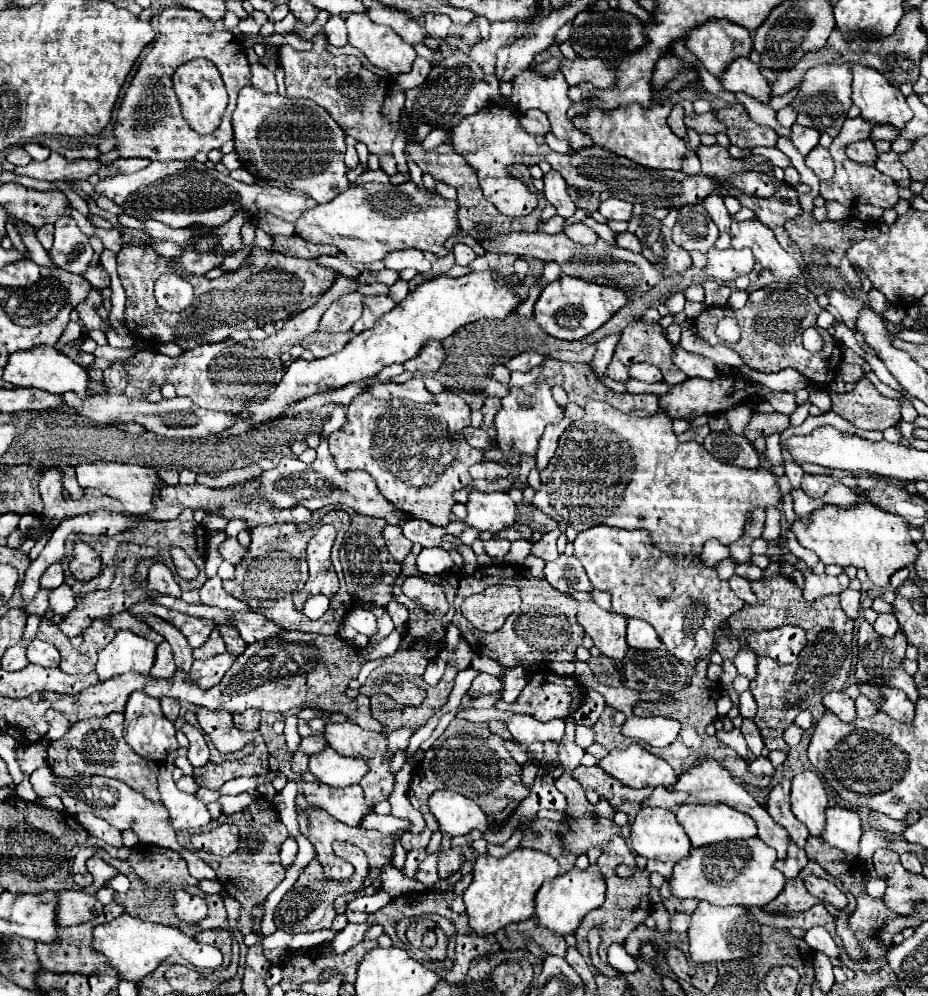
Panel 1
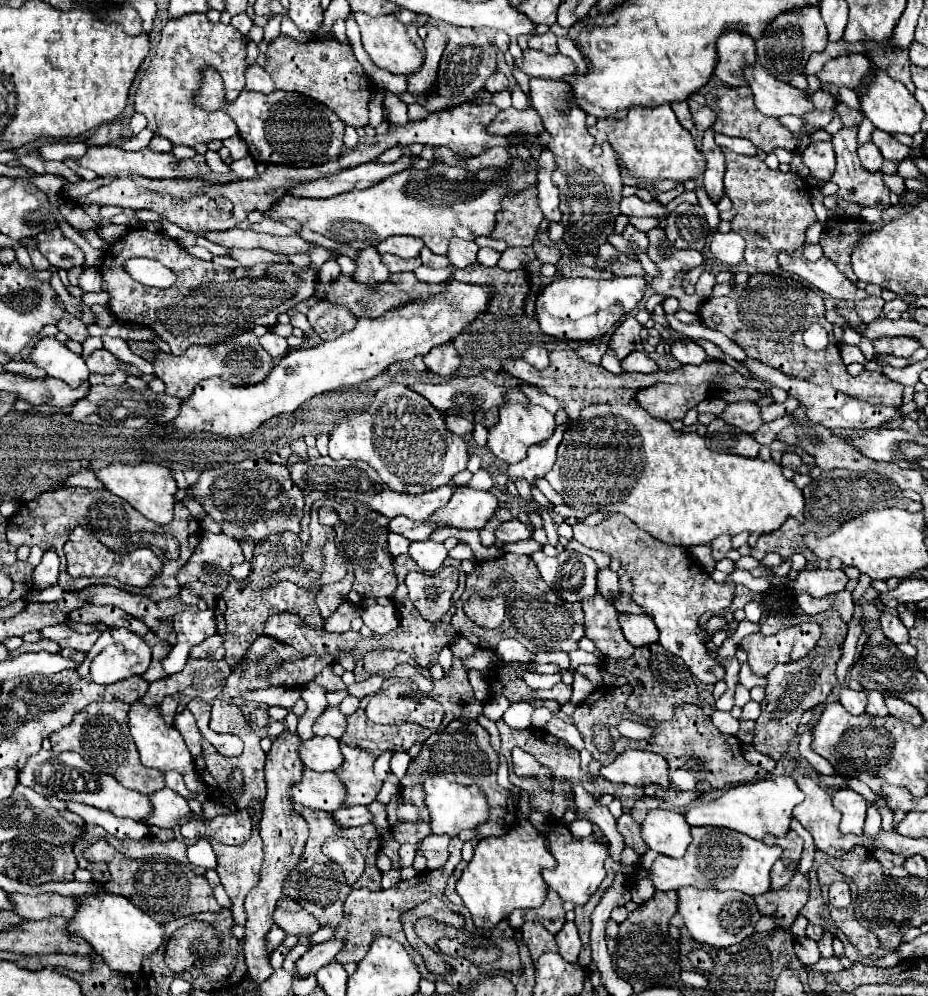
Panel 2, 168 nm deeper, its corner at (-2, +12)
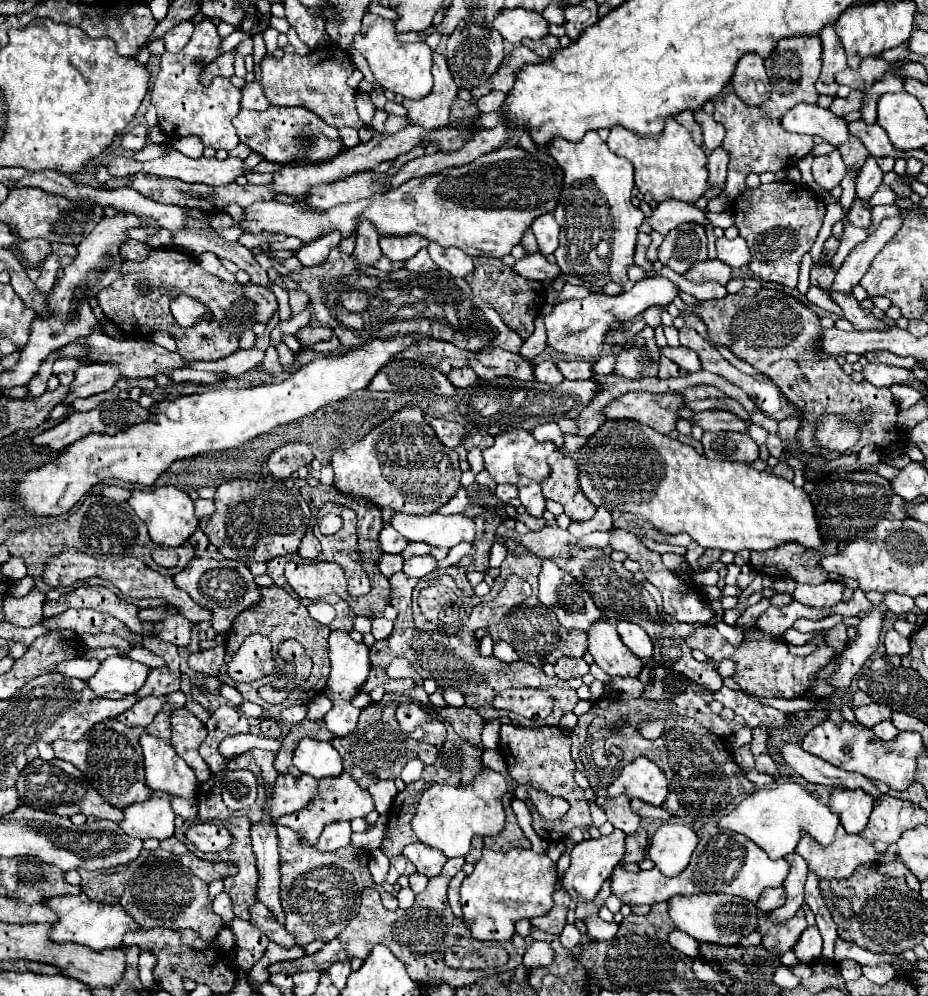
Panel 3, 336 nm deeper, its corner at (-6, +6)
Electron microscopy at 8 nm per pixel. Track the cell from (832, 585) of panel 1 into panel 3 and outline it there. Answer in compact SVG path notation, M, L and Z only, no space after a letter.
M824 582L824 584L818 584L818 586L796 584L796 590L794 590L792 598L796 602L808 604L808 606L824 608L824 606L838 604L842 600L842 592L844 592L842 582Z

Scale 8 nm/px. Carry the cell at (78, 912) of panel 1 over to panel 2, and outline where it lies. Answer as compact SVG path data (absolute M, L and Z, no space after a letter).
M8 894L8 900L14 906L14 912L20 914L20 918L30 920L42 920L50 916L64 916L74 918L76 914L76 902L70 896L58 896L58 894L38 894L38 896L26 896L26 894Z

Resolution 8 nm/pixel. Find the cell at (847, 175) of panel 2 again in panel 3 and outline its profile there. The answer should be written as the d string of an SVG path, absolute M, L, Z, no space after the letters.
M854 198L854 204L850 208L850 214L848 214L848 220L854 224L854 226L862 226L862 228L868 228L872 224L872 214L870 214L870 208L864 206L864 200L862 198Z

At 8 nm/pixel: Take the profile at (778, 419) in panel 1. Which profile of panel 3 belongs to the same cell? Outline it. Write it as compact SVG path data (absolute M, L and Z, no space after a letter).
M726 410L698 412L692 424L698 424L700 428L710 430L710 432L748 432L748 424L736 414L726 412Z

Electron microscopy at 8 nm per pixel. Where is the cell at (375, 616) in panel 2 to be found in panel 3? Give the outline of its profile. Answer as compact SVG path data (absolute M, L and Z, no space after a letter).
M384 616L372 620L372 634L374 634L376 640L384 640L384 638L388 638L390 632L392 632L392 622L390 622L390 620L386 620Z

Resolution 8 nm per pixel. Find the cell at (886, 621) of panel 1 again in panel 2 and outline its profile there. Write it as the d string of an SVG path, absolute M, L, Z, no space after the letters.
M882 614L880 616L880 628L882 628L882 634L894 642L894 644L904 644L908 642L908 630L906 626L900 622L898 616L892 616L892 614Z

